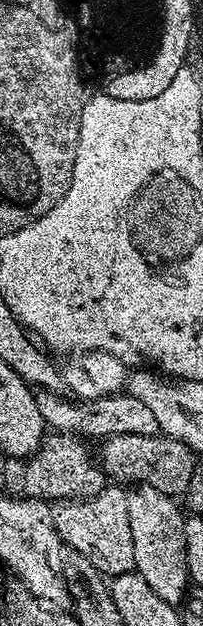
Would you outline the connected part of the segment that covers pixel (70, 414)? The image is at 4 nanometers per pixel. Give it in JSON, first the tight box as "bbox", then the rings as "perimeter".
{"bbox":[36,391,160,439],"perimeter":[[[40,391],[36,393],[38,411],[42,411],[42,419],[49,430],[59,433],[74,433],[77,437],[107,439],[118,435],[150,435],[160,433],[158,419],[154,419],[154,411],[142,403],[142,399],[134,399],[131,393],[123,391],[110,394],[109,397],[96,398],[93,401],[69,399],[60,393]]]}

